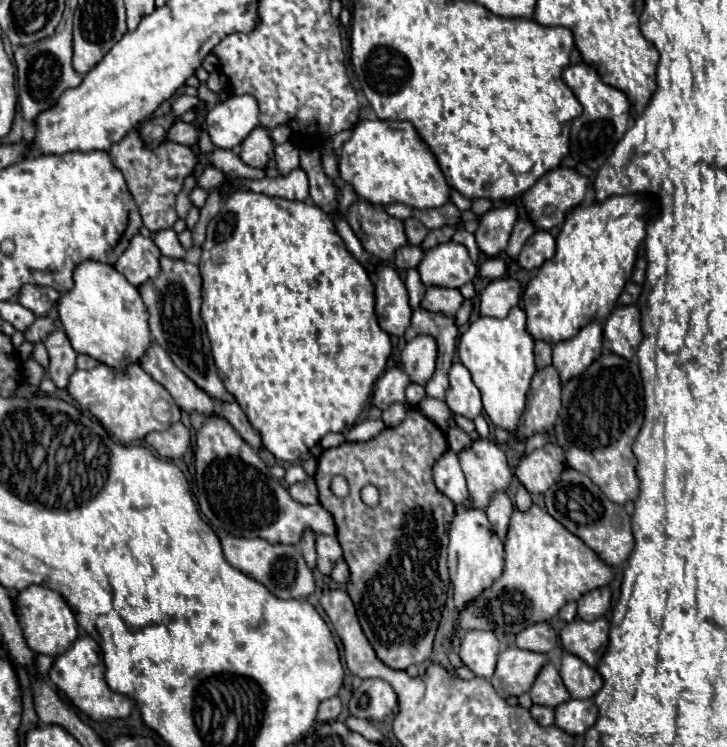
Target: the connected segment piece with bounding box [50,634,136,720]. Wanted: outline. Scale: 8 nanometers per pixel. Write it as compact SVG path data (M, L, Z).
M88 634L78 636L78 640L74 640L74 644L62 656L56 658L50 670L50 680L74 702L74 706L78 706L84 714L88 714L94 720L128 718L136 706L132 698L110 690L110 686L104 680L104 662L100 656L100 648L96 640Z

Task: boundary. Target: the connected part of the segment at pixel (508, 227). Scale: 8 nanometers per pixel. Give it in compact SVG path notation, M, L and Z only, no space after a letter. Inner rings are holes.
M514 204L486 212L480 218L480 226L476 230L476 242L478 242L480 250L490 258L494 258L502 250L506 250L514 224L516 224L516 206Z

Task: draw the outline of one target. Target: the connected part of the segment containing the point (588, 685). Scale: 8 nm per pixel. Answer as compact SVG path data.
M570 652L562 654L560 674L572 698L592 698L602 688L602 676L598 670L588 666L584 660L578 660L578 656Z

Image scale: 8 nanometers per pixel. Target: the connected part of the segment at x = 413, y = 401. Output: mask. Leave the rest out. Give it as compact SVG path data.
M410 384L406 390L406 402L410 406L416 406L424 396L426 396L426 392L424 392L424 386L420 386L420 384Z

